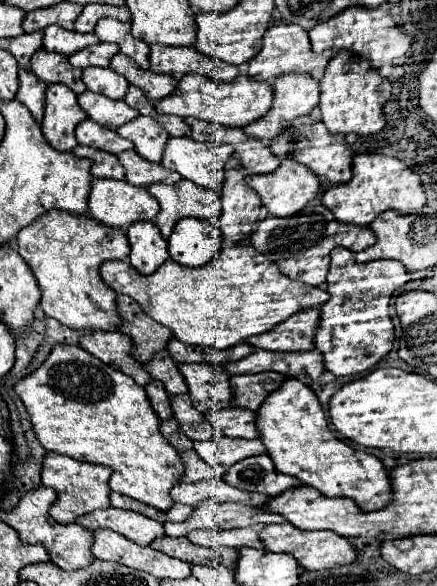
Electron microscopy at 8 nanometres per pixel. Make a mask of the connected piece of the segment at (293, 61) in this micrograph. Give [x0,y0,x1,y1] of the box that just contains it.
[249,25,333,81]

